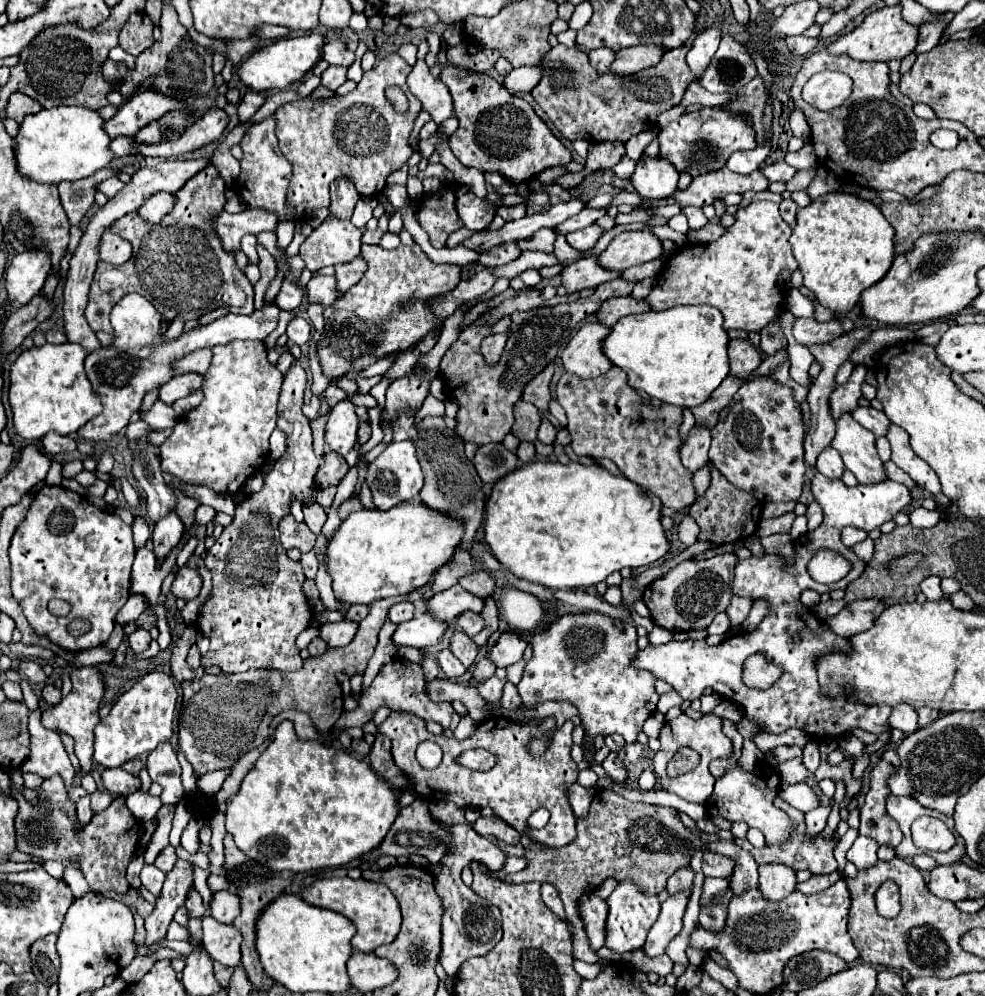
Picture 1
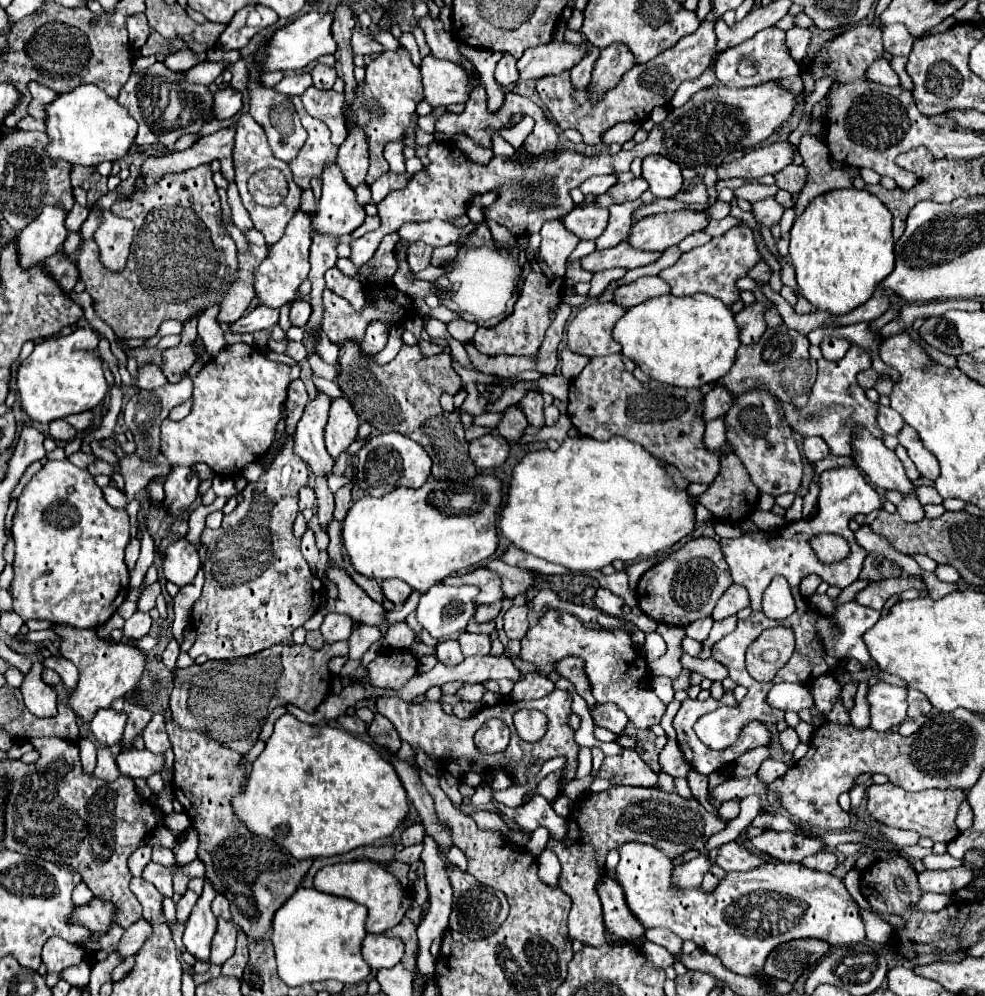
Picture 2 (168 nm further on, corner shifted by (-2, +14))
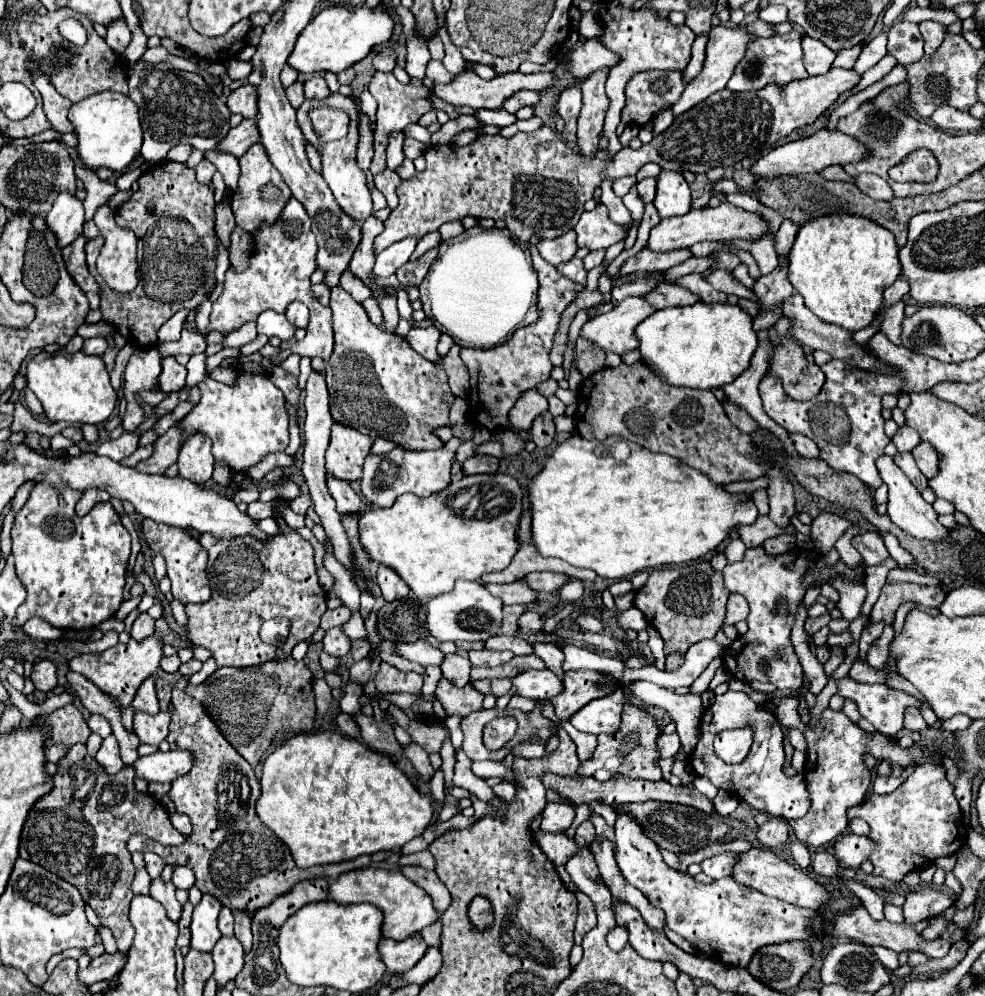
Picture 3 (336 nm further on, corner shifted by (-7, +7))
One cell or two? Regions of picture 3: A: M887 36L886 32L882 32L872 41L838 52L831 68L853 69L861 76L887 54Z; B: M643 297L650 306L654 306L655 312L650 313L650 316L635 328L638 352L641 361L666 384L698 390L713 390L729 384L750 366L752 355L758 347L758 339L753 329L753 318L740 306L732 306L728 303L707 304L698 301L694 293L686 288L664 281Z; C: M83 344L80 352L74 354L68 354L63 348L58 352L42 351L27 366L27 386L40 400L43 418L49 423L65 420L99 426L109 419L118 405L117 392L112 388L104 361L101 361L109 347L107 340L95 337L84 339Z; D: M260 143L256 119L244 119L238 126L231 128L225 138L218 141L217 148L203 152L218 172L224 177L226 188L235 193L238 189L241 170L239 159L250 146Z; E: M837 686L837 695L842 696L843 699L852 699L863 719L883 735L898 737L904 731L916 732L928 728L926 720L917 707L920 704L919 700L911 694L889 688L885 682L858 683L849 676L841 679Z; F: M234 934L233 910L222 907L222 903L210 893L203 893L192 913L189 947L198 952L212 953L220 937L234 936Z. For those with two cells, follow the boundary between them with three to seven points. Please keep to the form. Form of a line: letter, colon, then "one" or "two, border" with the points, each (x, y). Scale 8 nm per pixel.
A: two, border (863, 44), (857, 56), (853, 68)
B: two, border (699, 301), (688, 305), (674, 305), (655, 309)
C: one
D: two, border (213, 150), (224, 151), (239, 158)
E: two, border (917, 705), (911, 705), (904, 712), (904, 730)
F: two, border (223, 907), (219, 911), (216, 920), (216, 925), (223, 934)

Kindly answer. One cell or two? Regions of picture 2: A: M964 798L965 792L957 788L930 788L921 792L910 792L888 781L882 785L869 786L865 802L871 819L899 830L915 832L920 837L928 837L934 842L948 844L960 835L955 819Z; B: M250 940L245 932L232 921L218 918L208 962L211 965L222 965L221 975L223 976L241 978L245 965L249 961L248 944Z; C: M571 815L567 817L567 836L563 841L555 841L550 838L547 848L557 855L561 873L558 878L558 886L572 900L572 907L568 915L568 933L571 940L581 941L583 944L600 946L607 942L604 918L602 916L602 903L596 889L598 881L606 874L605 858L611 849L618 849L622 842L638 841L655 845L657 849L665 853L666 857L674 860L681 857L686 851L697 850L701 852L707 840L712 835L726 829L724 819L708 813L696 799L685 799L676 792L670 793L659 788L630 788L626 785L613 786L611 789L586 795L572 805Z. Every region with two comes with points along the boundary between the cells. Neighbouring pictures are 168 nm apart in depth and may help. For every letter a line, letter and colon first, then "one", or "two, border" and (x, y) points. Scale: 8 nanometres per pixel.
A: one
B: two, border (238, 928), (236, 930), (234, 953), (222, 965)
C: one

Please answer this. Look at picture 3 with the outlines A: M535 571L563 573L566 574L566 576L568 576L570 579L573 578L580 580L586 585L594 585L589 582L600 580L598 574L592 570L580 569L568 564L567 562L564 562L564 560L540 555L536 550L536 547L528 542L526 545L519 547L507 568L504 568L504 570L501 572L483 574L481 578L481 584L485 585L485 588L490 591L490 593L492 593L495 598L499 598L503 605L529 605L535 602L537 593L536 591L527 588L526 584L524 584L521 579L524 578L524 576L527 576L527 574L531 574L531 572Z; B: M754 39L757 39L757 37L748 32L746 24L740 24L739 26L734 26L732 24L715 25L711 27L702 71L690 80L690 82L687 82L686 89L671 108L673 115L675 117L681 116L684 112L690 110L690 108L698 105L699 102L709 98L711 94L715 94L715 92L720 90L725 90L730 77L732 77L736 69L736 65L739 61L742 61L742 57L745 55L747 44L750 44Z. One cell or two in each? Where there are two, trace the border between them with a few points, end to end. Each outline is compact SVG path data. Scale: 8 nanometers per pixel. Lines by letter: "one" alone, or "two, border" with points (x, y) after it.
A: two, border (520, 581), (516, 580), (507, 583), (488, 582), (485, 585)
B: one

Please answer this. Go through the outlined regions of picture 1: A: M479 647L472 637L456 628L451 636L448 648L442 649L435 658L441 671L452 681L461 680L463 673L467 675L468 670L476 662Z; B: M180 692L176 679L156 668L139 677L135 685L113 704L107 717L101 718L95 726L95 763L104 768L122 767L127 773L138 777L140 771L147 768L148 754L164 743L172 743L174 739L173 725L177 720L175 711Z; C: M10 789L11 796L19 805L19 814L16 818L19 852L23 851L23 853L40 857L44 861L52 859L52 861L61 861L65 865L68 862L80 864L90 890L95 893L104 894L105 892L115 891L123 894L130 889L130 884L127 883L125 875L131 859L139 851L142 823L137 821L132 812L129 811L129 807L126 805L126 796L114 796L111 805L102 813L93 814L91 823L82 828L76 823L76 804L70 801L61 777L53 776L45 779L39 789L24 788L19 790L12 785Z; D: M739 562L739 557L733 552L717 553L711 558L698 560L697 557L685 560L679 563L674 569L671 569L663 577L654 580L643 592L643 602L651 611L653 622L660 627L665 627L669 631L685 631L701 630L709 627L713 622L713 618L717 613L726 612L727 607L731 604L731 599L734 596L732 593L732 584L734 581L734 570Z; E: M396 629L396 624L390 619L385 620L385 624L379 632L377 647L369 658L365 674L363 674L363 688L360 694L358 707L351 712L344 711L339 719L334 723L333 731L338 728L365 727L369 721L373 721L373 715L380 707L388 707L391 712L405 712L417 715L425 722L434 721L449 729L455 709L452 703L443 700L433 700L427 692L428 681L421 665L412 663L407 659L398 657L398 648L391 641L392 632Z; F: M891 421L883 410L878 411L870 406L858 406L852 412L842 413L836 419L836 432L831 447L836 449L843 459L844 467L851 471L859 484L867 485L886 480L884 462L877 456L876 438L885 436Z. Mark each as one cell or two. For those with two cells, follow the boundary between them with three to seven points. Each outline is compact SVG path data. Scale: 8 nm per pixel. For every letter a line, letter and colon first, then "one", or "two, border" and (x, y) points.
A: two, border (447, 648), (457, 659), (467, 670)
B: two, border (147, 754), (140, 754), (121, 766)
C: one
D: one
E: two, border (397, 657), (386, 662), (362, 692)
F: two, border (851, 412), (850, 414), (876, 437)

